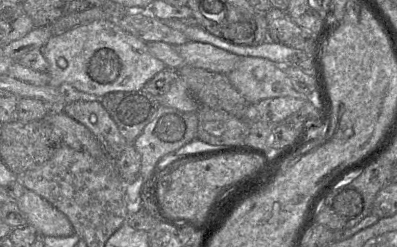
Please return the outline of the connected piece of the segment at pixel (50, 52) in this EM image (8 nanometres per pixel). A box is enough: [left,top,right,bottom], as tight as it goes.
[41,20,166,99]

